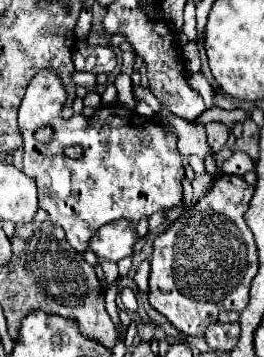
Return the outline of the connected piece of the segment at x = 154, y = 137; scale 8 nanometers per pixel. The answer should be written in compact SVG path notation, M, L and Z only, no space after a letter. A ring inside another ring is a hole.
M102 105L92 119L76 115L70 119L62 119L60 123L52 123L54 137L48 143L40 143L34 139L32 127L26 127L22 119L20 107L20 133L24 137L24 173L32 177L38 185L40 209L50 215L50 221L60 225L66 231L68 243L78 251L88 251L88 239L106 223L112 223L120 217L128 217L132 221L140 221L142 217L150 217L156 211L172 209L182 199L182 155L176 149L176 135L168 133L166 127L152 119L142 119L140 115L128 111L124 105ZM72 143L84 147L82 159L70 159L64 149Z

